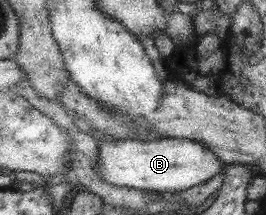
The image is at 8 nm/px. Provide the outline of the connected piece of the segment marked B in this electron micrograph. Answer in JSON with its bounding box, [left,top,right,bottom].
[99,138,227,195]

